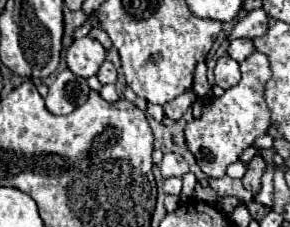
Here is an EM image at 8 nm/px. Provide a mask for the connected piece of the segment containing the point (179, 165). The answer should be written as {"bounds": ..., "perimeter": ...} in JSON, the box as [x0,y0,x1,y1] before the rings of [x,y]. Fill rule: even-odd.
{"bounds":[161,154,189,178],"perimeter":[[[165,154],[163,156],[163,162],[161,162],[161,174],[163,174],[163,178],[183,176],[185,172],[189,172],[189,166],[187,166],[187,162],[185,162],[183,156],[179,156],[179,154]]]}

